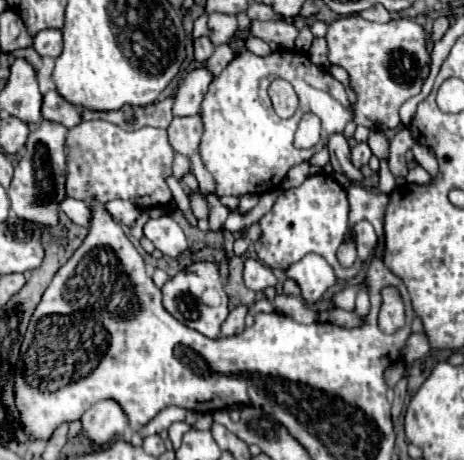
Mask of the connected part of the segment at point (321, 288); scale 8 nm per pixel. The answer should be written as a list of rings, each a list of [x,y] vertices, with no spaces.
[[[306,255],[298,263],[292,263],[286,269],[286,279],[292,279],[300,287],[300,295],[306,305],[316,303],[326,289],[336,283],[332,267],[320,255]]]

